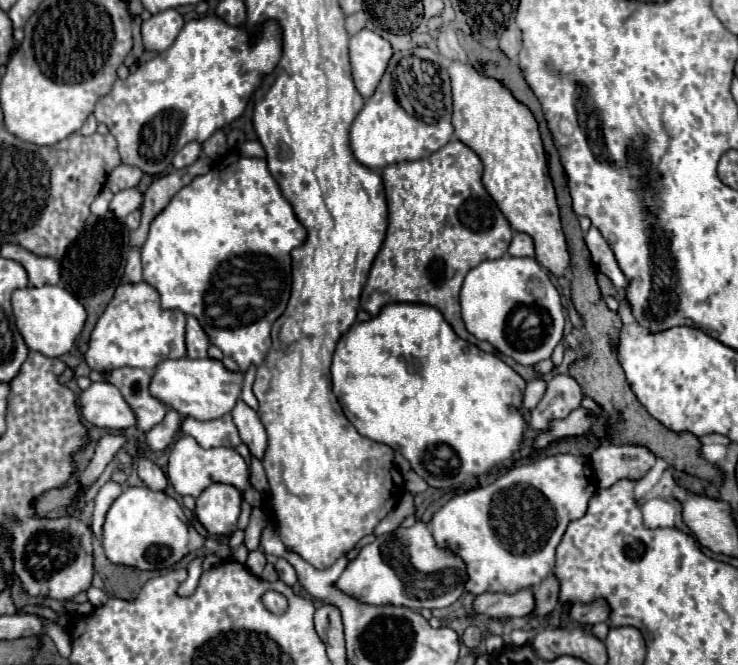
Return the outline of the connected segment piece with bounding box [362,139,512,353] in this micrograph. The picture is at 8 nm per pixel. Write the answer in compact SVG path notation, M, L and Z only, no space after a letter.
M452 139L448 145L444 145L440 151L432 153L426 159L388 165L382 171L382 181L388 199L388 233L380 253L372 263L368 283L362 291L362 309L376 317L386 303L426 303L436 307L444 315L456 335L474 343L482 351L494 353L496 349L488 341L480 341L466 331L460 317L458 301L464 275L472 267L480 265L484 259L498 259L500 255L504 255L512 239L508 219L502 215L502 211L496 207L496 203L482 185L480 157L462 141Z

